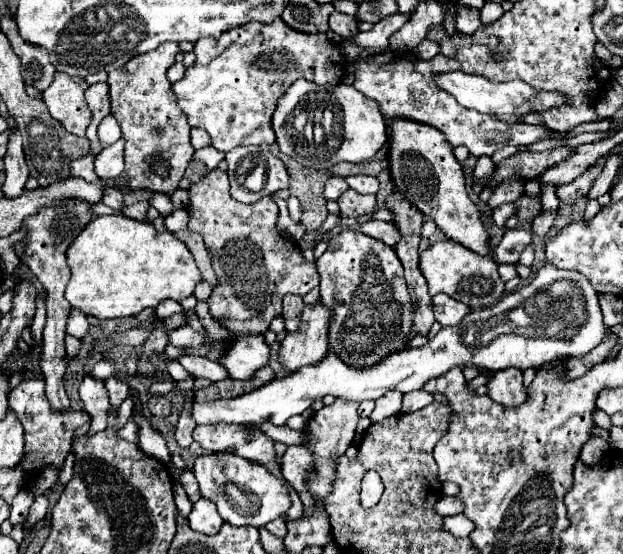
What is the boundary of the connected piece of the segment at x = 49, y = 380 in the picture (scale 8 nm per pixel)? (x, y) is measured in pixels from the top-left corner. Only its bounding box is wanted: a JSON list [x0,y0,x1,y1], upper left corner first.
[22,202,92,412]

